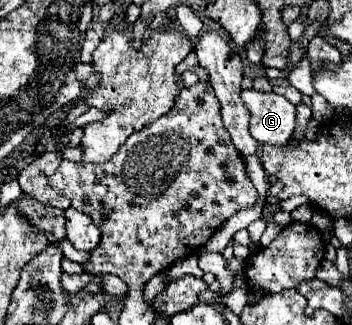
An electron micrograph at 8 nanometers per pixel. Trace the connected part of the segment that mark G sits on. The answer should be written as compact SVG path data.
M253 88L243 90L241 98L251 112L251 136L261 144L285 146L295 128L295 106L285 96L255 92Z

